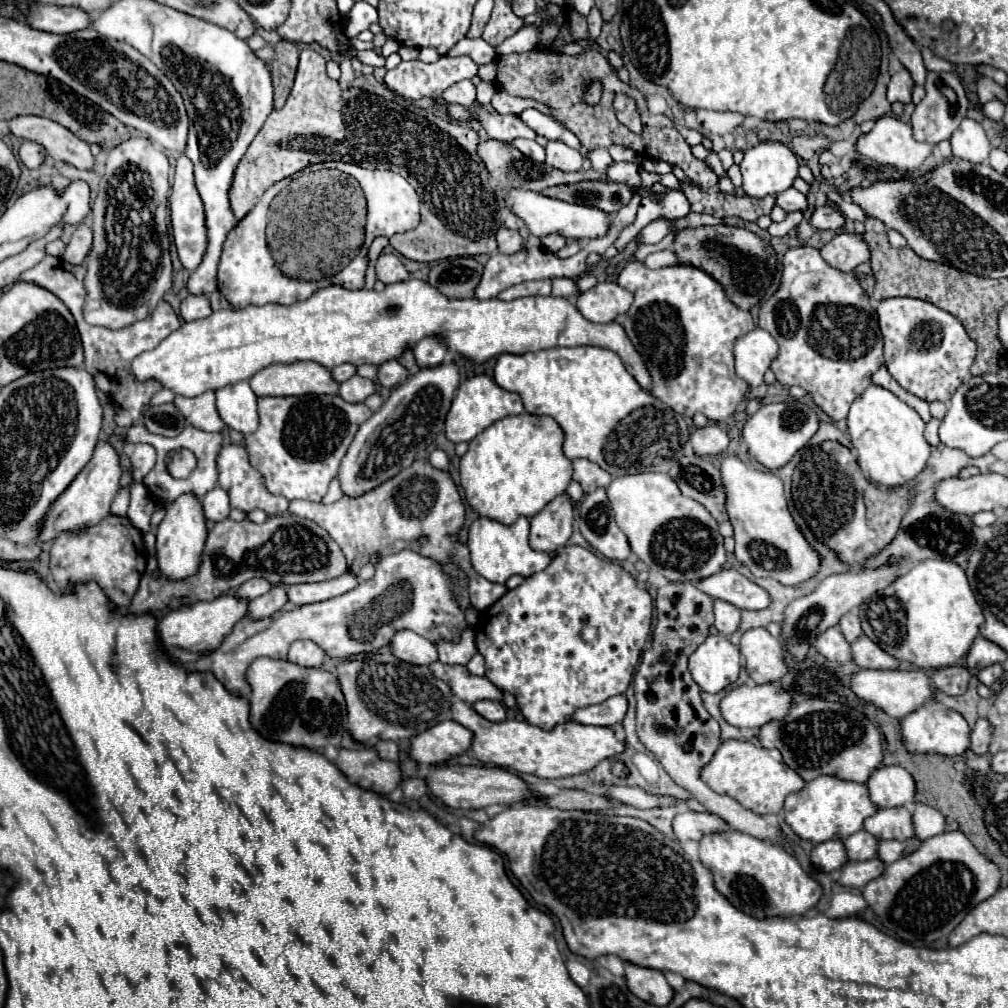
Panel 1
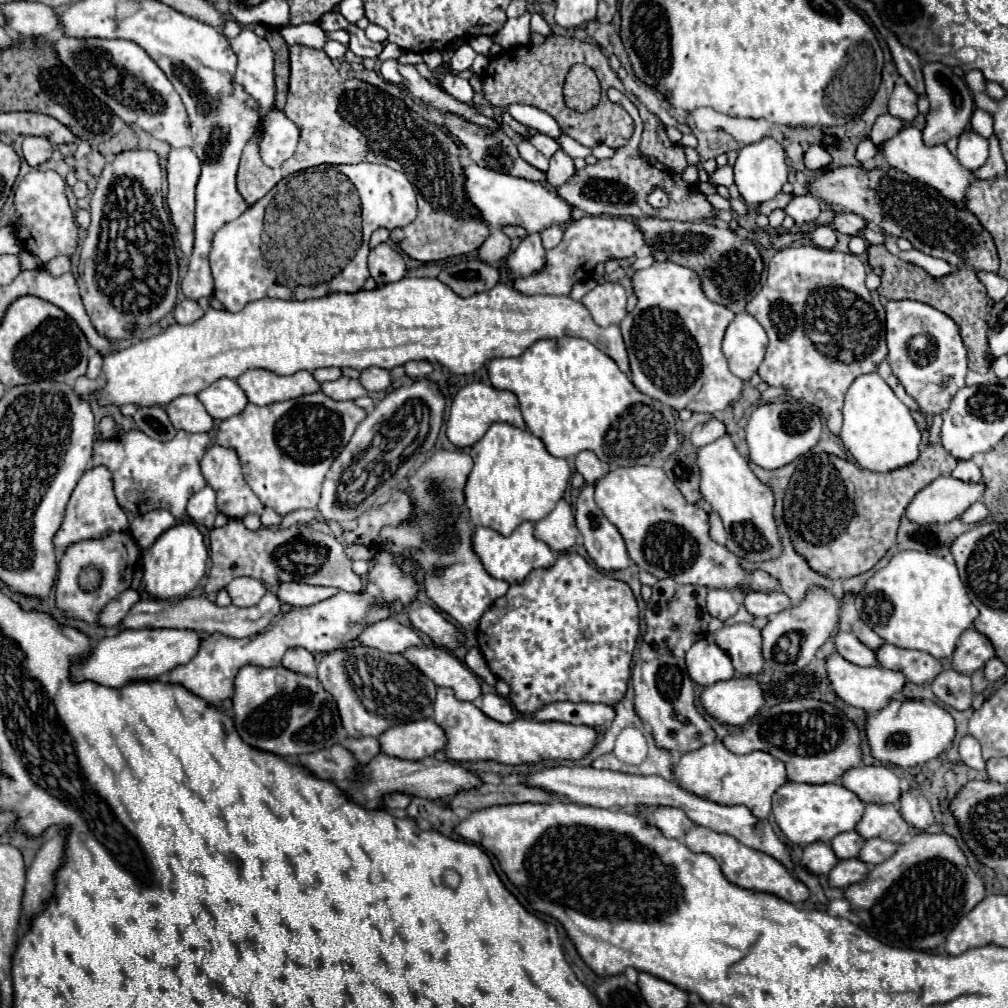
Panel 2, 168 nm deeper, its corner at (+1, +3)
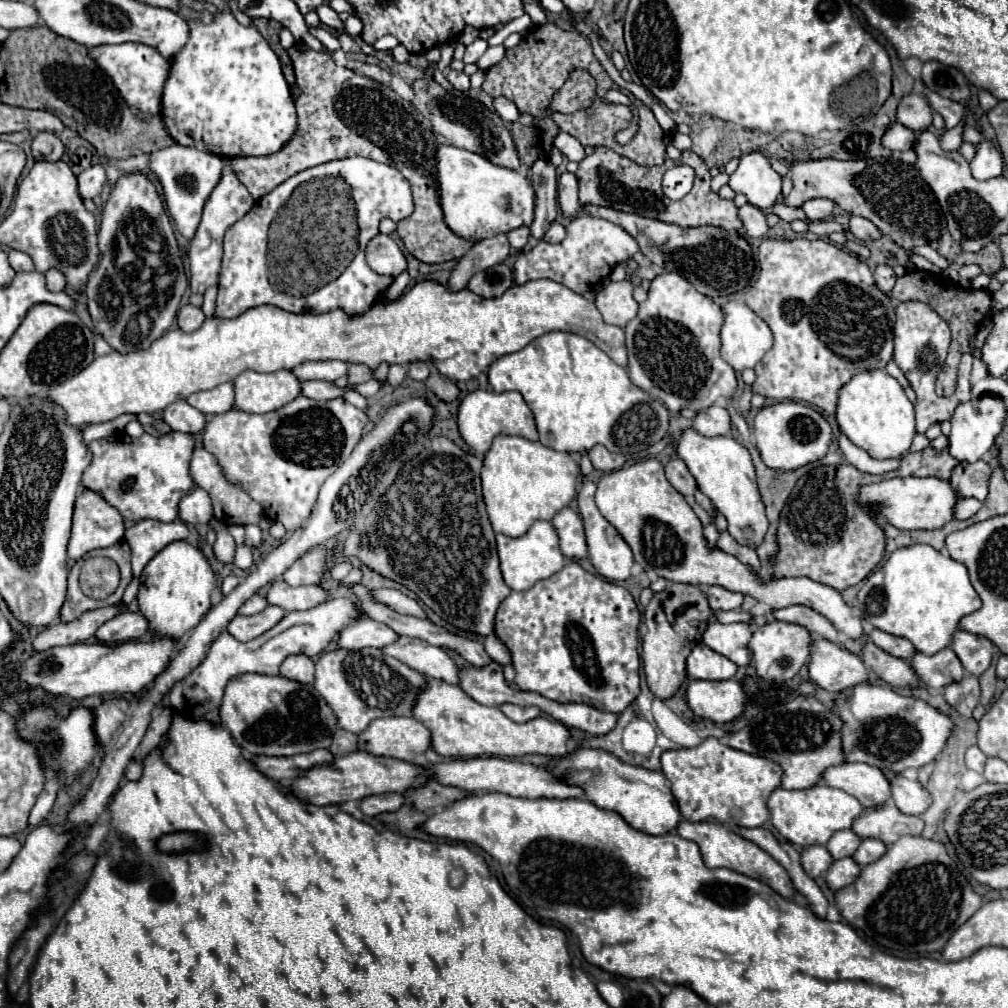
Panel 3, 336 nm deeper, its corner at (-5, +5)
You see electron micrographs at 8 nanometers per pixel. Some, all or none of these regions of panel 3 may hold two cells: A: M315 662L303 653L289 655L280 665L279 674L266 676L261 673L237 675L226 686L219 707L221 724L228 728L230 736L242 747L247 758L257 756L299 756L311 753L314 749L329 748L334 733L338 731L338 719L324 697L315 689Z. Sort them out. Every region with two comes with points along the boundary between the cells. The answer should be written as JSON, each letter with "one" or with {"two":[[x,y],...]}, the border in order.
{"A":{"two":[[278,674],[302,683],[312,684]]}}

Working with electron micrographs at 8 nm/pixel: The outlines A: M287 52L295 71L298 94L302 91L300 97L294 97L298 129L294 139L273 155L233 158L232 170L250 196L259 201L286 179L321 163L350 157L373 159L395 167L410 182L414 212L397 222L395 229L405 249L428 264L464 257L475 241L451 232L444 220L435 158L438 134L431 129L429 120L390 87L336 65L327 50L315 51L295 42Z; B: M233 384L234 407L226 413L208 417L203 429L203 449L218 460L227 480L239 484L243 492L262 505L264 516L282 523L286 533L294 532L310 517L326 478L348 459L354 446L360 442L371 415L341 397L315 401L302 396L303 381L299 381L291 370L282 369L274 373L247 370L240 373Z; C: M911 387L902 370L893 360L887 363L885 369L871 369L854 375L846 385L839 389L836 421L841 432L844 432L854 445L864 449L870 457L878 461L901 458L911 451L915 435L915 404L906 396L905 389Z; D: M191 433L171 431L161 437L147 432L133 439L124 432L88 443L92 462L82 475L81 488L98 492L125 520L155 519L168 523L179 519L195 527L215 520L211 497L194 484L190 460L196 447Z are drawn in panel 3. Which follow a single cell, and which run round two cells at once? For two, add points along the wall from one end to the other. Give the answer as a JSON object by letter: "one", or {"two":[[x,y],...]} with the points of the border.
{"A":"one","B":{"two":[[301,394],[298,394],[282,406],[267,412],[247,412],[233,408]]},"C":{"two":[[885,369],[894,379],[904,389]]},"D":{"two":[[197,486],[178,502],[179,518]]}}

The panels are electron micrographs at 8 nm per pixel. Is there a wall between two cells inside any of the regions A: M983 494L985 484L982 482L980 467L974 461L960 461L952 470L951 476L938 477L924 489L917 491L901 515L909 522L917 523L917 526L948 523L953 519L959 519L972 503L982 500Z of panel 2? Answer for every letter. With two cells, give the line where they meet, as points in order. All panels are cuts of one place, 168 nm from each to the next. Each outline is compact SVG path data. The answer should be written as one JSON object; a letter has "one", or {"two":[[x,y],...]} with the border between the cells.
{"A":{"two":[[951,476],[953,475],[967,482],[981,482]]}}

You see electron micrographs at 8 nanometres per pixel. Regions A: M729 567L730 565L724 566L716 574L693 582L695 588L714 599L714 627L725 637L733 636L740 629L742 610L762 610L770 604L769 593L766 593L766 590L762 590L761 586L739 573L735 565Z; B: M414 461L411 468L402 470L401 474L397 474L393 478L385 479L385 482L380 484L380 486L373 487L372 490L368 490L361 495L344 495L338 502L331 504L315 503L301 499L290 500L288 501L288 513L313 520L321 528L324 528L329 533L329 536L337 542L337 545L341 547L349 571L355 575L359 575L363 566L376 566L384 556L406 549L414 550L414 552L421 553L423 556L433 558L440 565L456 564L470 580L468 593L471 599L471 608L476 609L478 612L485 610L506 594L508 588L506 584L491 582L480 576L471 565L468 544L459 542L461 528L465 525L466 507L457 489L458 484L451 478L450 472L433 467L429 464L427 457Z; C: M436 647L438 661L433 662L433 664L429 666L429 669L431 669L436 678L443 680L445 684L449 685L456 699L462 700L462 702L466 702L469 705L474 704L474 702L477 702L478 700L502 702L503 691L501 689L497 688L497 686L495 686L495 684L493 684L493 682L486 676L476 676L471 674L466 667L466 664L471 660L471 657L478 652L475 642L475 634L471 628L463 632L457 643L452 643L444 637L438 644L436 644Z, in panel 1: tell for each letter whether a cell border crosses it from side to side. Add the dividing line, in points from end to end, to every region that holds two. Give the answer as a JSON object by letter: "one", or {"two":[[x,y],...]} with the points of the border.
{"A":{"two":[[714,599],[718,598],[728,601],[741,610]]},"B":"one","C":{"two":[[438,661],[448,665],[459,664],[465,666]]}}

